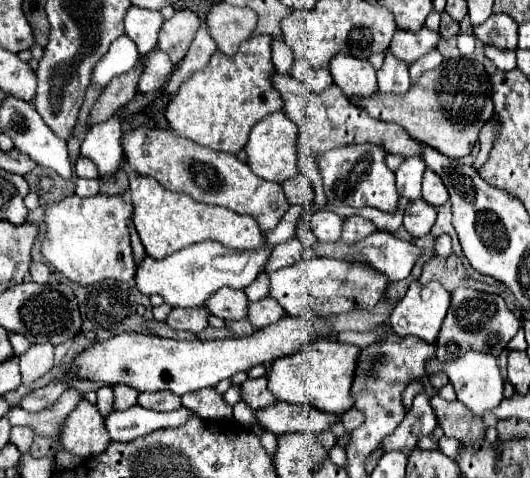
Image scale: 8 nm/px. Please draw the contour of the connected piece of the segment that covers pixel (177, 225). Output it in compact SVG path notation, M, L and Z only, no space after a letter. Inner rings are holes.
M134 174L130 178L130 196L134 204L134 226L148 256L154 256L154 258L170 256L170 252L178 252L184 246L190 246L202 240L214 240L236 250L250 250L262 244L262 230L258 228L252 216L242 216L228 208L196 202L188 194L170 192L162 188L154 178ZM172 210L186 210L186 212L172 214Z

